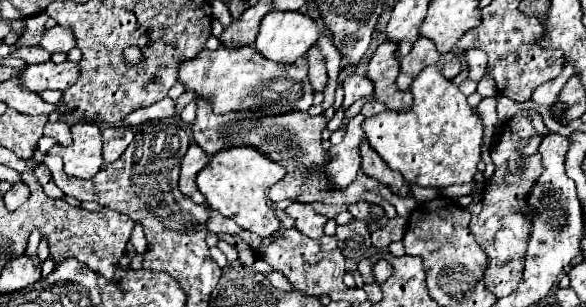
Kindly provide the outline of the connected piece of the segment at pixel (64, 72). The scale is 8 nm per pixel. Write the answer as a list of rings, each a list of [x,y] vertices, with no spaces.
[[[69,60],[63,64],[43,62],[29,66],[25,72],[21,72],[23,86],[33,92],[67,90],[69,86],[73,86],[73,82],[77,82],[77,78],[79,78],[79,66]]]

